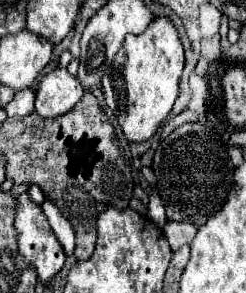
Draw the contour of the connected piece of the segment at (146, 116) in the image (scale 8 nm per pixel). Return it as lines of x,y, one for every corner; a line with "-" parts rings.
168,17
154,19
140,35
128,35
118,51
112,71
102,77
106,105
114,111
130,143
148,141
162,125
178,97
178,81
184,69
184,49

